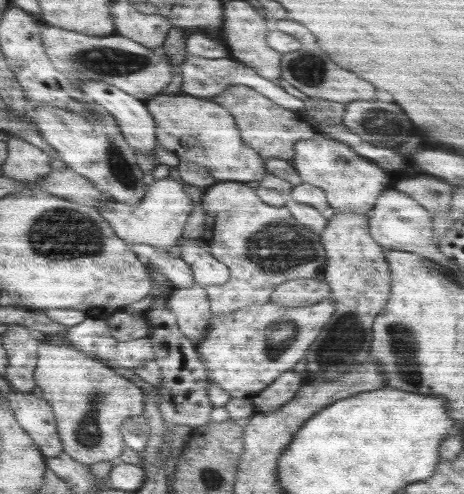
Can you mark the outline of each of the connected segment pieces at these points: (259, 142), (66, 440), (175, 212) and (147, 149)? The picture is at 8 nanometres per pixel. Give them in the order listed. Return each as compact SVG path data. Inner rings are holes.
M243 84L229 86L212 100L234 117L243 143L256 150L266 160L281 158L292 162L295 158L294 145L298 140L308 140L318 132L318 129L310 128L309 121L301 113L288 110Z
M46 339L40 343L33 374L37 393L50 403L64 453L90 466L94 463L118 461L126 448L123 441L123 423L133 416L141 416L144 412L144 394L136 384L118 375L114 369L104 368L104 364L97 360L86 358L86 353L72 350L68 347L70 344L67 339L64 344L52 343Z
M168 175L165 178L154 181L149 185L147 195L136 206L128 206L122 203L108 203L96 208L97 211L109 222L116 236L129 243L142 243L153 247L163 248L171 253L172 246L182 235L186 220L192 212L192 197L186 191L182 182L174 180Z
M84 79L81 82L80 89L88 99L105 108L117 122L122 136L126 142L136 151L146 153L153 157L153 150L157 142L156 125L153 116L146 108L145 101L138 100L135 96L113 87L111 84L100 82L99 80Z

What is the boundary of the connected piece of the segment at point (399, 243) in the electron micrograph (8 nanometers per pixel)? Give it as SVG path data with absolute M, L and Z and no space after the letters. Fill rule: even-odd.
M394 188L384 190L377 196L370 216L370 234L385 249L396 249L420 255L438 265L445 266L446 259L435 245L435 229L432 213L420 206L410 195L402 194Z

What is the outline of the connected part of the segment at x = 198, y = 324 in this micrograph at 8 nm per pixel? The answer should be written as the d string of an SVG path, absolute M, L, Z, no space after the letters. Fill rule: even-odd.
M196 283L192 288L173 289L167 305L177 319L181 333L198 344L205 337L212 318L205 288Z

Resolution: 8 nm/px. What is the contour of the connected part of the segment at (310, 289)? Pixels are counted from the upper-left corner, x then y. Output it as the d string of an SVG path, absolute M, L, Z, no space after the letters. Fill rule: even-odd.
M319 277L284 282L271 292L271 301L281 307L307 307L330 297L329 286Z

